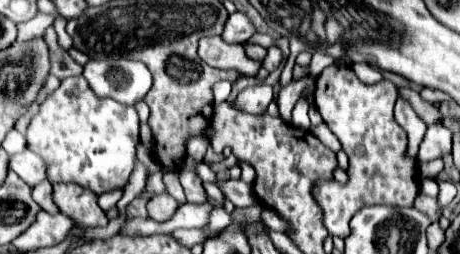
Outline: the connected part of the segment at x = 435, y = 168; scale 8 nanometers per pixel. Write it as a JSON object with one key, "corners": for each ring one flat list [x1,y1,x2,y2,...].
{"corners":[[440,157,427,163,422,163,417,160,417,169,420,177,434,177,444,169,443,158]]}

